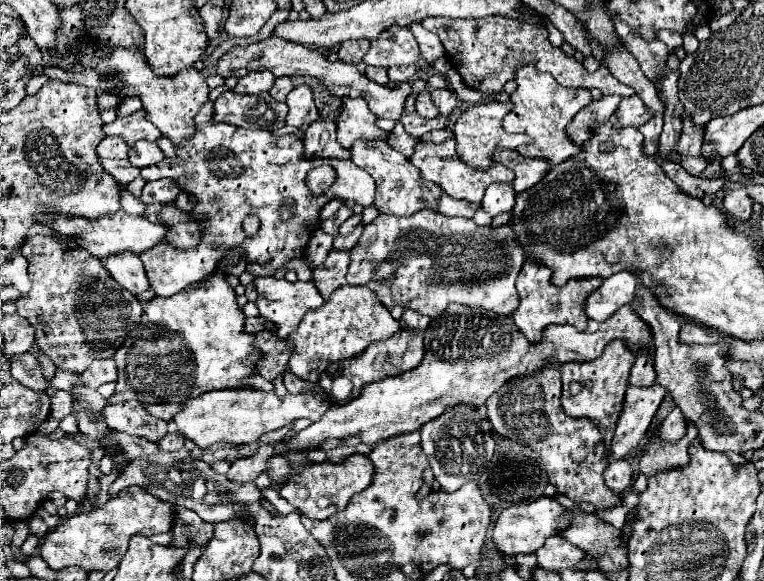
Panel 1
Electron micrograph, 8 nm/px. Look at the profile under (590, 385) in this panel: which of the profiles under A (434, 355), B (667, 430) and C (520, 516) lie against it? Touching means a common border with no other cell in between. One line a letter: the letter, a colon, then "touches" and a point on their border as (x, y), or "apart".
A: touches (602, 352)
B: apart
C: apart

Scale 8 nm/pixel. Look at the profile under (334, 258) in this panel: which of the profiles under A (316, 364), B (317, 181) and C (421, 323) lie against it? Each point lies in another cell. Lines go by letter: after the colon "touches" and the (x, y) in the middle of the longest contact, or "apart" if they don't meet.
A: touches (335, 289)
B: apart
C: apart

